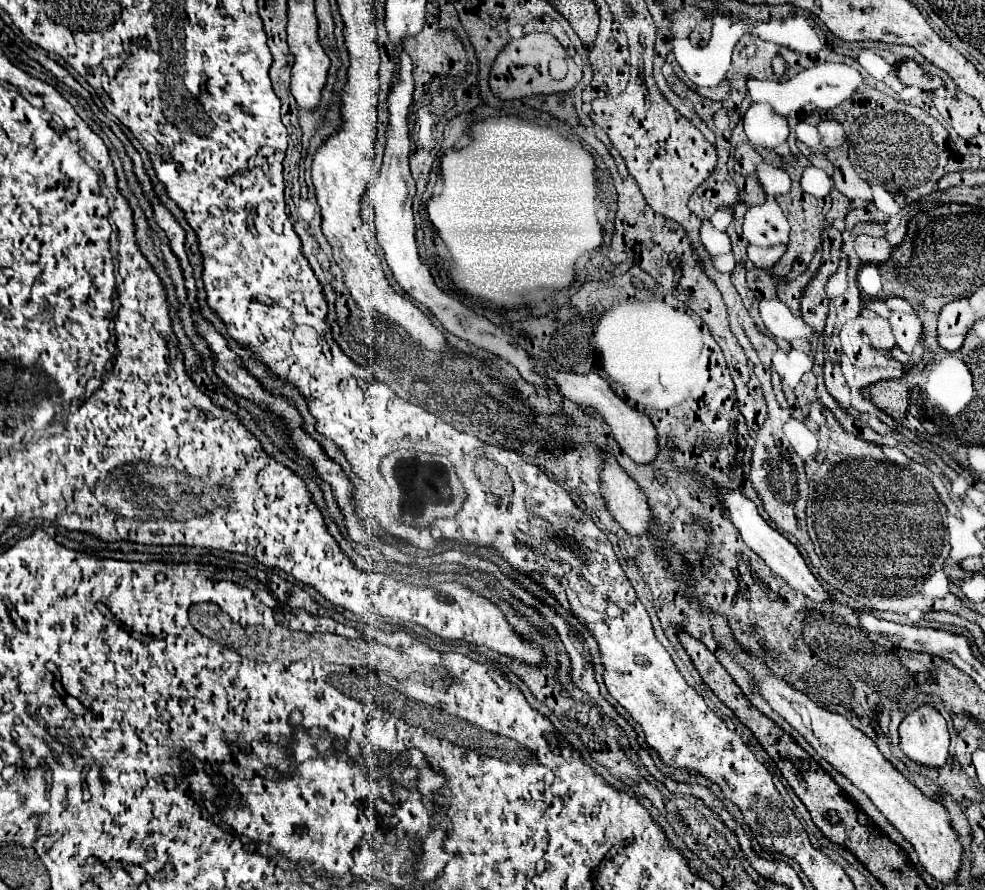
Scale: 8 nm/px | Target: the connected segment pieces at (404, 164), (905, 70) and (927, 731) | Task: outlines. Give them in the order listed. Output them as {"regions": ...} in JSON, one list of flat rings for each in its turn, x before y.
{"regions":[[[402,50,402,54,400,54,400,80,396,84,392,84,390,94,388,94,390,122,388,122,388,142,386,142,384,162,382,162,380,174,376,176,374,184,368,188,368,194,366,194,366,198,370,200,370,208,372,208,374,216,376,216,378,242,380,242,384,254,386,254,386,262,388,262,396,282,400,284,400,288,406,294,410,294,416,302,426,306,450,334,454,334,454,336,474,344,476,348,484,348,484,350,492,352,492,354,508,360,510,364,514,364,520,370,522,378,528,380,530,384,554,388,552,382,546,382,544,378,540,378,534,372,534,364,532,364,530,356,508,334,504,334,498,326,494,326,484,316,480,316,480,314,472,312,470,308,466,308,456,298,452,298,446,292,442,292,436,286,436,282,434,282,434,278,430,274,430,268,420,260,418,246,416,246,416,228,414,228,414,218,412,218,412,198,416,194,416,186,414,186,414,178,412,178,410,168,408,168,408,156,410,156,408,106,412,104,412,92,414,92,412,62,410,62,410,56]],[[904,60,898,66,898,78,906,86,918,86,922,90,936,90,936,88,944,86,944,80,942,78,926,74,914,60]],[[922,704,900,722,902,752,924,766,942,766,948,758,948,728,946,720,932,704]]]}

